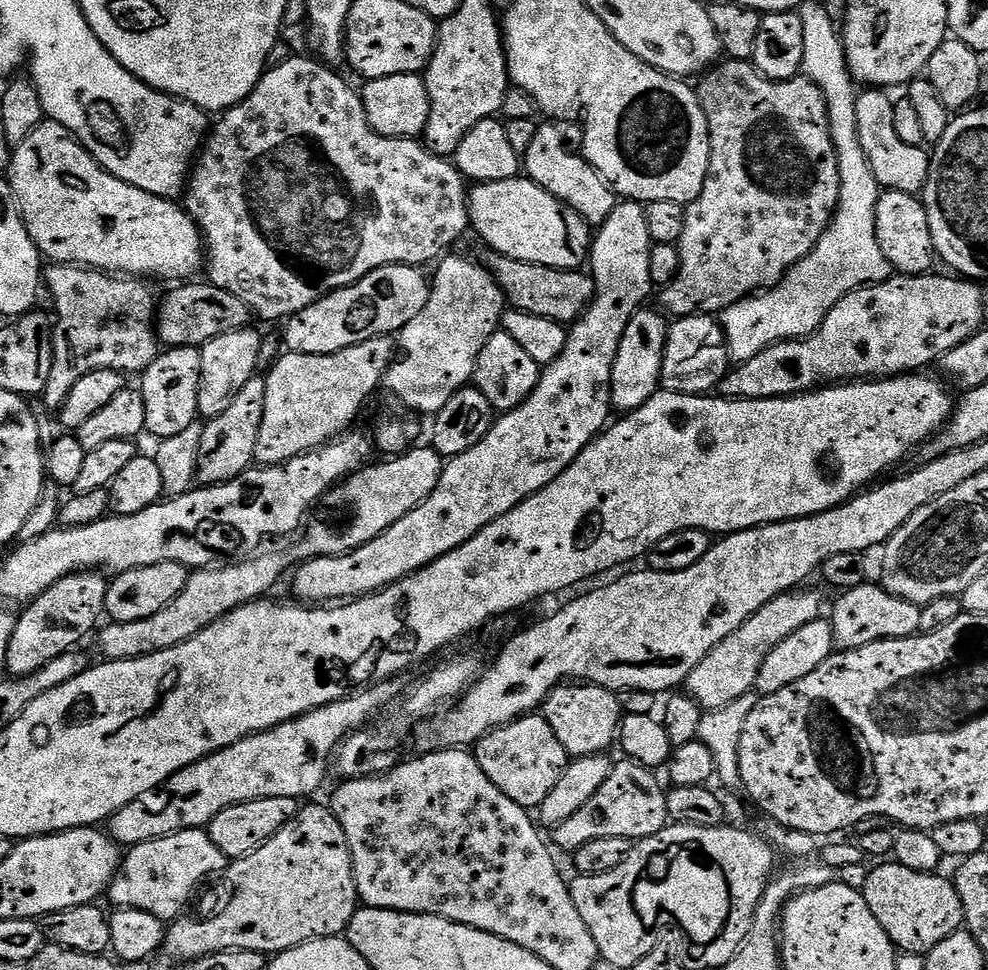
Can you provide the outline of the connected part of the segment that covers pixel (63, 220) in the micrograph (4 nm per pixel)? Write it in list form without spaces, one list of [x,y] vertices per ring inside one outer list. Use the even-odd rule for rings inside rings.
[[[45,119],[33,130],[32,133],[20,144],[15,145],[12,161],[6,173],[8,185],[12,187],[12,192],[16,196],[16,201],[20,207],[20,213],[24,219],[24,224],[28,227],[30,238],[36,247],[39,248],[41,257],[47,258],[52,264],[79,264],[85,268],[94,268],[109,274],[123,274],[129,278],[152,278],[157,276],[160,280],[176,280],[172,282],[184,282],[196,271],[203,269],[206,264],[206,241],[200,231],[200,227],[192,221],[192,216],[188,213],[187,207],[176,205],[175,199],[167,196],[155,196],[146,190],[138,190],[138,186],[130,186],[122,182],[114,174],[107,172],[83,146],[75,136],[71,136],[64,127],[54,123],[50,119]]]

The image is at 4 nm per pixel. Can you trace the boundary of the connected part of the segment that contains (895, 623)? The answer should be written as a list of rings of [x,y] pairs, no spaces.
[[[865,582],[843,589],[832,608],[830,619],[836,648],[841,652],[858,650],[879,640],[897,640],[915,636],[920,632],[918,621],[922,618],[921,605],[890,594],[879,583]]]

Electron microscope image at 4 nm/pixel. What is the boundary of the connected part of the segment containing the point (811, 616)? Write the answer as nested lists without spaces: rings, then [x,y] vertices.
[[[793,590],[784,592],[778,598],[766,602],[758,614],[746,618],[746,622],[730,638],[722,638],[698,666],[686,681],[687,695],[700,703],[701,709],[711,710],[730,706],[730,702],[742,698],[742,694],[753,691],[758,678],[758,670],[762,670],[762,662],[778,642],[786,642],[794,630],[806,626],[806,622],[814,622],[821,619],[820,596],[816,592],[804,592],[805,590]]]

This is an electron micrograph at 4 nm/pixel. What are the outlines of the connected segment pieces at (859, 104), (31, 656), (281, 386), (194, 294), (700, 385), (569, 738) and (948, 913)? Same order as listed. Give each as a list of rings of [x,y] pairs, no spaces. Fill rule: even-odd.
[[[864,90],[856,98],[856,121],[858,122],[858,142],[862,142],[862,150],[870,162],[870,170],[874,170],[874,178],[880,183],[881,189],[889,192],[901,192],[911,196],[923,193],[928,184],[928,175],[932,165],[929,153],[923,147],[906,146],[902,138],[894,130],[894,100],[884,90]]]
[[[100,570],[75,572],[34,598],[25,607],[28,609],[16,616],[14,634],[10,634],[10,646],[6,650],[7,675],[34,674],[34,670],[42,670],[46,662],[54,662],[54,658],[80,646],[92,631],[93,635],[104,616],[109,583],[109,577]]]
[[[381,334],[373,335],[371,338],[361,339],[354,346],[343,348],[337,352],[323,352],[322,354],[298,354],[297,352],[285,351],[277,359],[276,363],[266,372],[266,414],[262,414],[262,430],[258,430],[258,446],[256,447],[255,463],[260,466],[282,466],[287,460],[293,460],[304,455],[305,452],[314,452],[318,448],[323,448],[325,444],[336,439],[337,436],[349,431],[356,420],[356,415],[364,408],[364,403],[371,398],[384,383],[384,376],[388,372],[388,365],[394,359],[394,344]]]
[[[184,282],[176,288],[168,297],[161,299],[158,304],[158,315],[154,320],[154,327],[158,333],[158,340],[161,345],[169,348],[200,348],[210,338],[218,338],[218,334],[230,334],[235,328],[247,328],[250,324],[250,313],[246,302],[242,298],[234,298],[230,290],[222,290],[211,282],[204,284],[192,284],[196,282]]]
[[[715,315],[682,316],[671,321],[662,358],[660,388],[665,392],[681,392],[687,396],[708,394],[730,371],[728,343],[724,329]]]
[[[569,682],[560,684],[544,699],[542,715],[550,722],[550,730],[558,737],[558,742],[568,751],[569,757],[599,756],[615,745],[620,730],[622,709],[620,697],[613,689],[597,684]]]
[[[880,862],[875,869],[869,871],[866,878],[866,886],[863,893],[866,898],[866,906],[870,906],[870,911],[874,913],[874,918],[878,918],[882,930],[896,945],[897,949],[904,954],[926,954],[938,946],[950,934],[961,931],[964,928],[964,911],[962,910],[962,898],[958,898],[958,890],[951,879],[948,880],[936,872],[915,872],[906,870],[906,866],[895,862]]]

